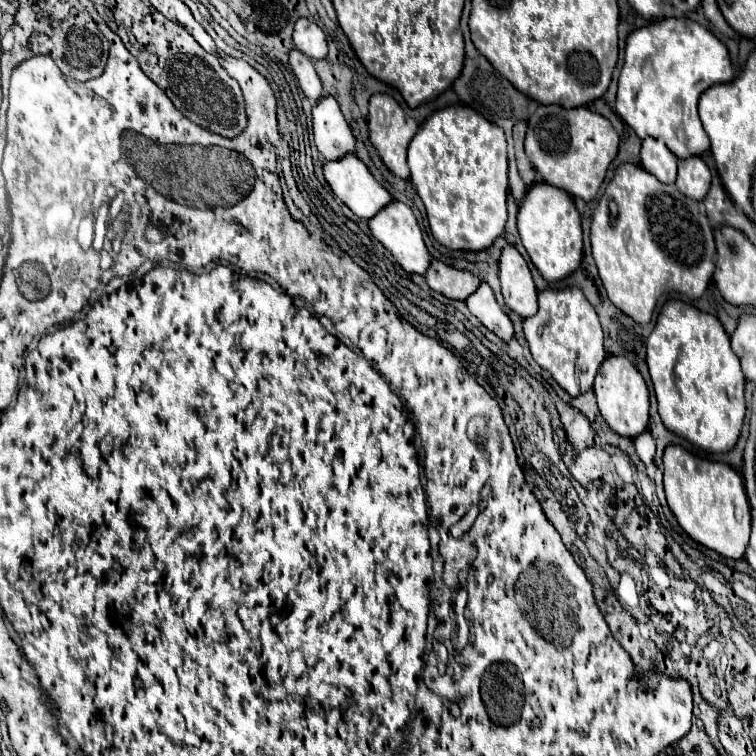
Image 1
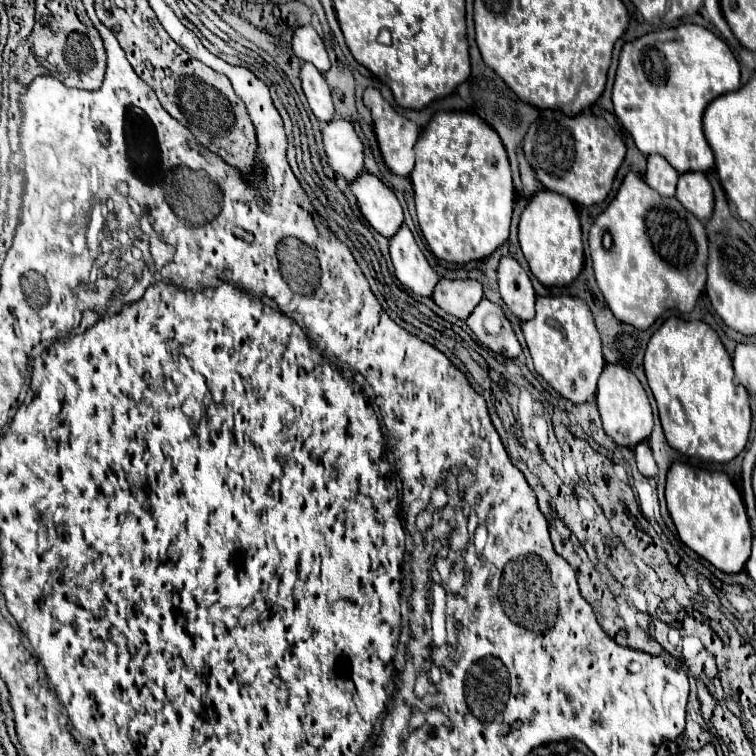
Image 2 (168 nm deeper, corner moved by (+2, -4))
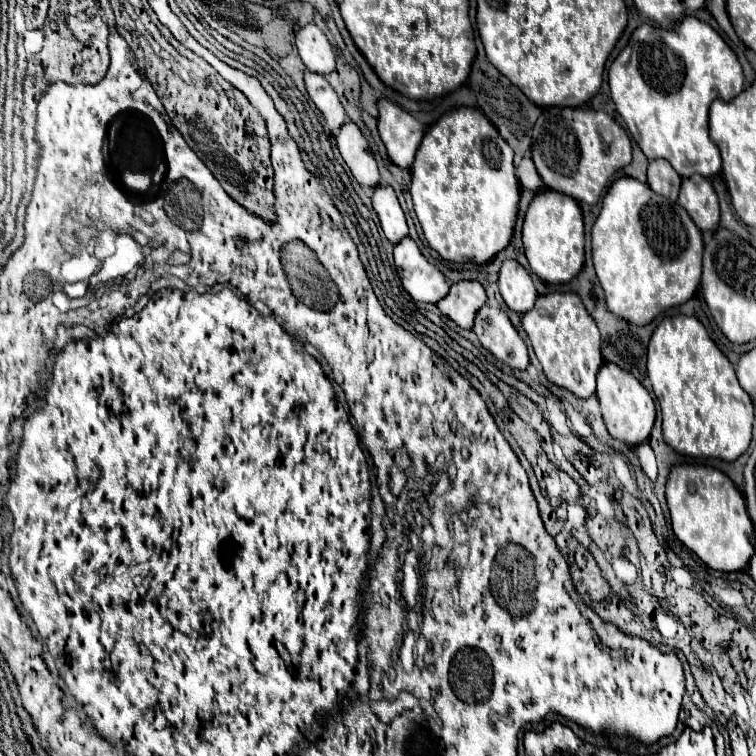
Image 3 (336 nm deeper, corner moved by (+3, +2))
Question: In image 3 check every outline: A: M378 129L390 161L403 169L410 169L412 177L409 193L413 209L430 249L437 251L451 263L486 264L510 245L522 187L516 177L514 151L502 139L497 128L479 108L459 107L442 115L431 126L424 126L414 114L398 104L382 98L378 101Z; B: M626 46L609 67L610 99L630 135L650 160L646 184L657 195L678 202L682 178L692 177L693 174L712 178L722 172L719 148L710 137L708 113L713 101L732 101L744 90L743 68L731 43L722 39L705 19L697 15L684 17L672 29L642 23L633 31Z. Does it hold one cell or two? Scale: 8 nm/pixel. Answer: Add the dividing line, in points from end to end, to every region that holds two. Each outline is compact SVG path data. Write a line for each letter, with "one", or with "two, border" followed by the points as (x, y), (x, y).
A: two, border (427, 127), (416, 148), (410, 168)
B: two, border (650, 160), (664, 158), (682, 177)

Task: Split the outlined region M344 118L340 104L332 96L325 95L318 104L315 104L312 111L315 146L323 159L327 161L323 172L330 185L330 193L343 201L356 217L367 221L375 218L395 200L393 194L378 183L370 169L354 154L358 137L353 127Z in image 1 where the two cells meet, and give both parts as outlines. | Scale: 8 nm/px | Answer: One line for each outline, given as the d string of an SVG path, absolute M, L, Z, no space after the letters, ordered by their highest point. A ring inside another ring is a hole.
M325 95L312 111L315 146L327 162L340 161L356 151L357 135L334 97Z
M355 154L345 155L344 159L340 159L340 161L325 163L323 172L330 185L330 193L343 201L360 219L367 221L375 218L380 211L385 210L386 206L395 201L393 194L390 194L382 184L378 183L370 169Z

